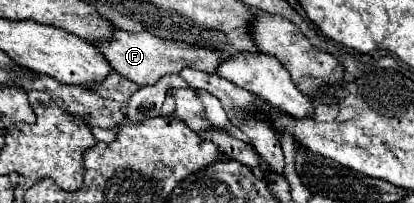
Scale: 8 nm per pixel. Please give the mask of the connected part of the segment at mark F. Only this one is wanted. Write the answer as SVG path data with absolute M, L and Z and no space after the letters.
M114 27L112 33L114 33L112 41L100 41L100 43L96 43L96 47L104 53L104 57L108 59L108 63L112 65L112 69L116 73L134 81L138 87L156 85L160 77L170 75L170 73L180 73L184 67L192 67L192 69L198 69L204 73L216 73L218 65L228 59L228 55L224 55L224 53L214 53L210 49L186 45L182 41L160 39L146 31L144 33L126 33L126 31L120 31Z

